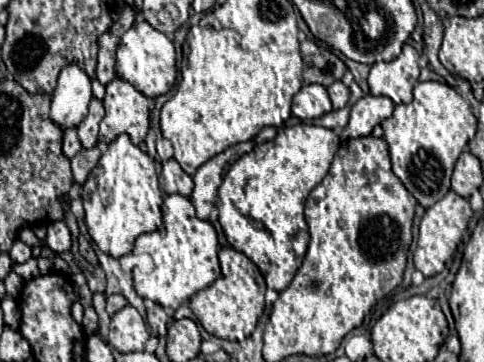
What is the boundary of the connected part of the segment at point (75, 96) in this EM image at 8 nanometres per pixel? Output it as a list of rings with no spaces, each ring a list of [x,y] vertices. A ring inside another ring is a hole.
[[[69,64],[61,70],[57,88],[51,98],[49,118],[61,128],[77,128],[87,116],[87,106],[91,102],[91,80],[77,66]]]

